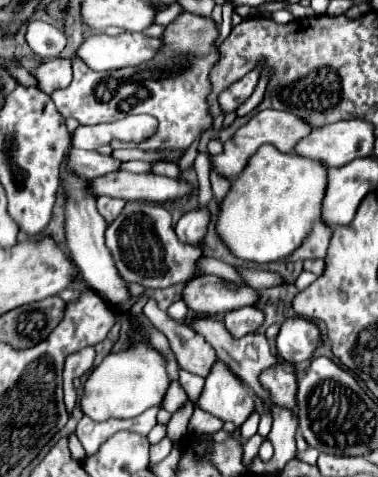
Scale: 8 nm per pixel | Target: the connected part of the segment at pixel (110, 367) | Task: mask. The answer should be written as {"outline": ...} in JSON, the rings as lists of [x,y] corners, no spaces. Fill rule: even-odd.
{"outline":[[[151,346],[125,348],[119,354],[109,354],[99,366],[95,366],[83,384],[83,396],[79,408],[85,416],[97,422],[109,418],[135,418],[151,406],[161,406],[161,400],[169,388],[169,376],[165,372],[165,358]]]}

